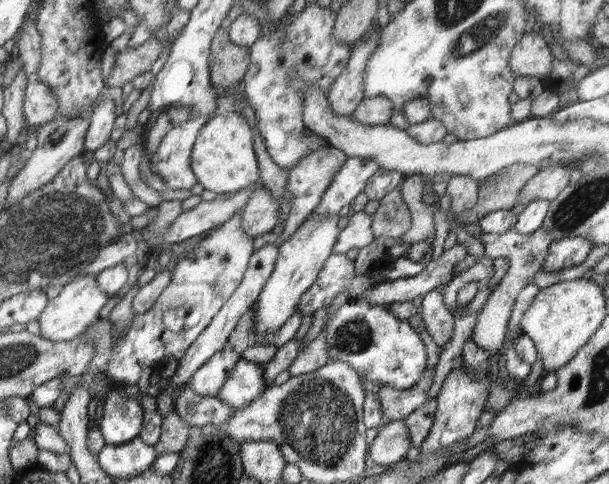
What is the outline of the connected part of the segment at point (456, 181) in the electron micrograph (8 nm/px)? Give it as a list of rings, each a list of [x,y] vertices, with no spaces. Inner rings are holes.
[[[454,175],[447,184],[447,195],[452,198],[450,211],[461,214],[470,211],[476,206],[480,181],[471,176]]]

